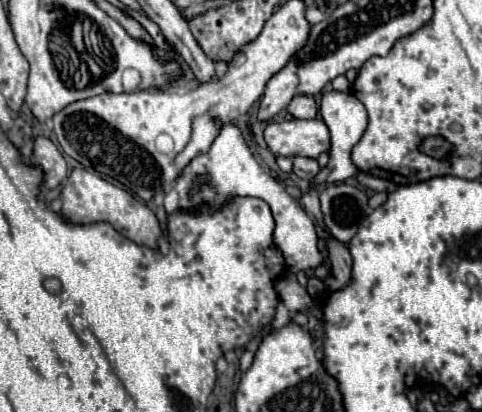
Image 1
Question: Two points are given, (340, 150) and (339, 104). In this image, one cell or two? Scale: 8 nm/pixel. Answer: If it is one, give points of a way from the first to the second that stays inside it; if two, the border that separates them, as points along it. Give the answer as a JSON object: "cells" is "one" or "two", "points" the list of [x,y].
{"cells":"one","points":[[336,150],[343,113]]}

